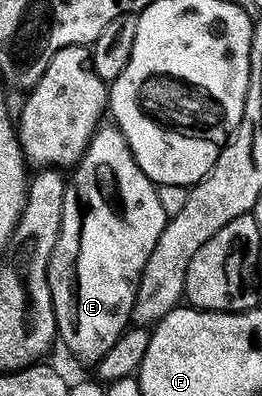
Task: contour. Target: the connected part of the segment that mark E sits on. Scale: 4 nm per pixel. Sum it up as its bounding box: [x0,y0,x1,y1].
[47,123,168,363]

